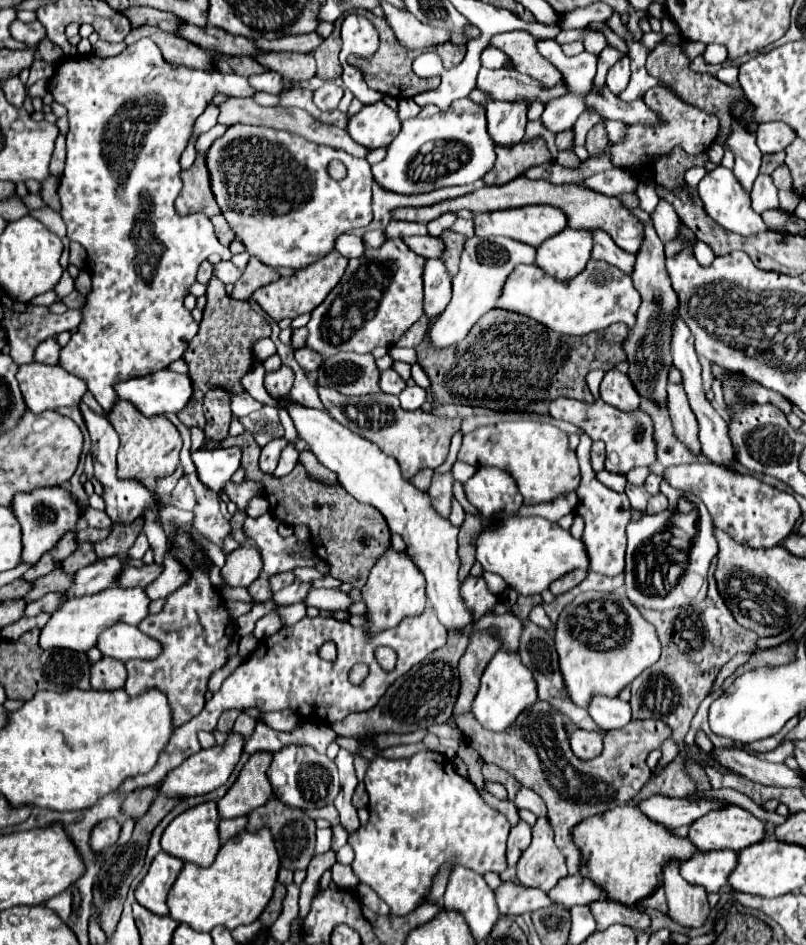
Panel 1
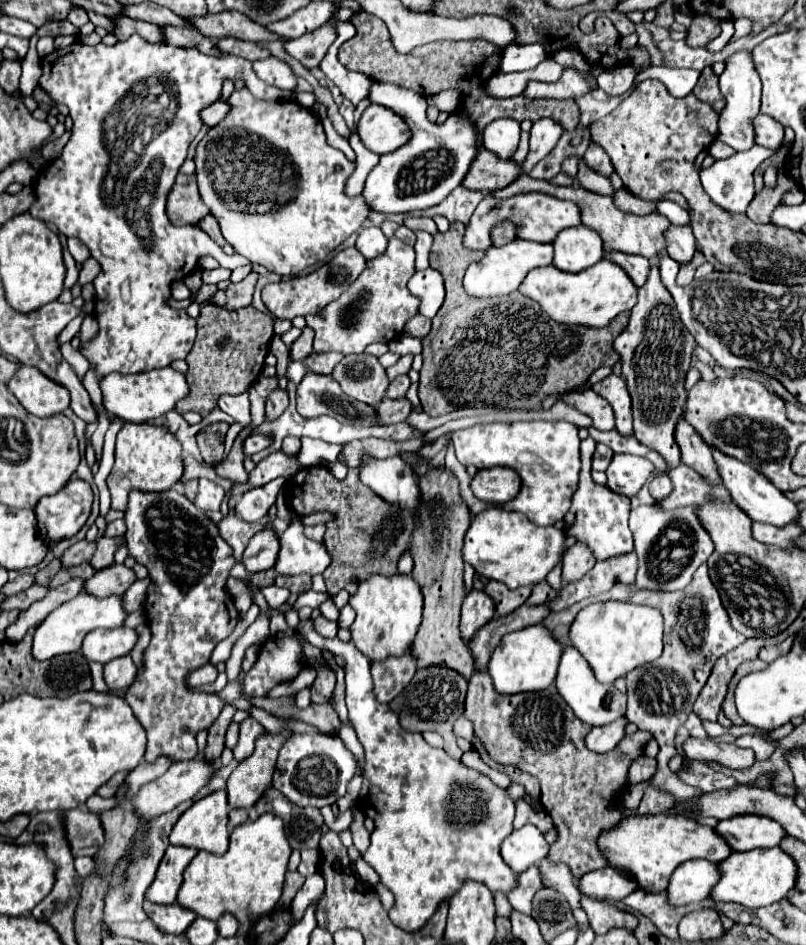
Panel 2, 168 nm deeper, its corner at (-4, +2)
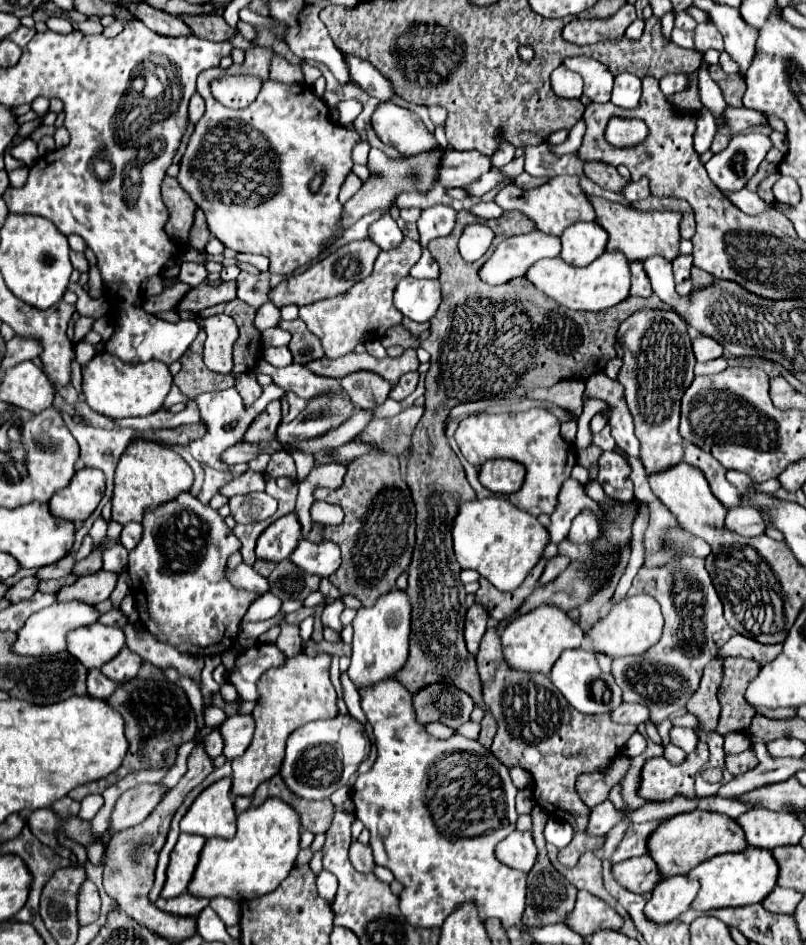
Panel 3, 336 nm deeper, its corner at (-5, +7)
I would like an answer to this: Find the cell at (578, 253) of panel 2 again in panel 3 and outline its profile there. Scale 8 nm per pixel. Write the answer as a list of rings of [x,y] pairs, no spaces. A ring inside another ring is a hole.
[[[595,221],[591,223],[575,223],[565,229],[561,235],[561,259],[569,265],[589,265],[605,251],[607,231],[601,229]]]

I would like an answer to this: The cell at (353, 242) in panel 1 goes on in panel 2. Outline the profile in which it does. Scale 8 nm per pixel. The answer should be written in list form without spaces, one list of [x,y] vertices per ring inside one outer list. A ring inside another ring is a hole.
[[[366,228],[356,238],[358,252],[362,252],[362,256],[366,256],[368,260],[380,256],[386,250],[386,244],[388,244],[388,240],[380,232],[380,228]]]

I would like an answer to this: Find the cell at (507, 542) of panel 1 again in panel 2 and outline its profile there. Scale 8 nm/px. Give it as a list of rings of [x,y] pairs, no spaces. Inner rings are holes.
[[[492,506],[474,516],[466,538],[462,558],[474,566],[480,576],[504,582],[508,588],[536,586],[548,572],[562,564],[566,552],[566,534],[556,526],[536,526],[518,512],[506,512],[500,506]]]

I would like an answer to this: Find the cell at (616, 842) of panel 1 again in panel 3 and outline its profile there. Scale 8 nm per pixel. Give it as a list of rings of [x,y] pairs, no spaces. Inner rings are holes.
[[[699,809],[689,813],[679,813],[667,819],[649,837],[649,855],[655,859],[655,863],[659,865],[665,877],[687,875],[697,863],[703,863],[721,853],[737,853],[743,849],[747,849],[747,839],[735,819],[723,813],[709,813]]]

